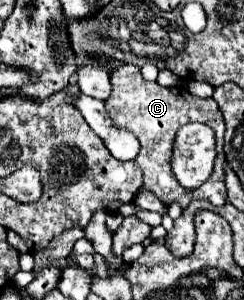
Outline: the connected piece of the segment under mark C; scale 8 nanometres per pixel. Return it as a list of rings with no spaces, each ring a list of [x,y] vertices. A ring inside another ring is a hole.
[[[121,65],[119,69],[113,71],[111,75],[111,85],[113,93],[107,99],[107,111],[111,111],[111,119],[119,123],[119,127],[131,131],[139,141],[141,141],[141,153],[139,153],[139,167],[143,171],[143,185],[151,189],[165,205],[171,205],[173,201],[179,201],[181,207],[185,207],[191,199],[207,199],[213,205],[223,205],[227,201],[227,191],[225,191],[225,155],[223,155],[223,133],[225,133],[225,123],[223,115],[213,99],[199,99],[191,95],[185,87],[161,87],[155,81],[145,81],[139,67],[135,65]],[[189,121],[199,121],[209,125],[215,131],[215,141],[217,141],[217,157],[213,165],[213,173],[209,181],[205,181],[199,189],[195,191],[183,191],[179,187],[175,175],[171,175],[171,147],[175,133],[179,127],[183,127]]]

